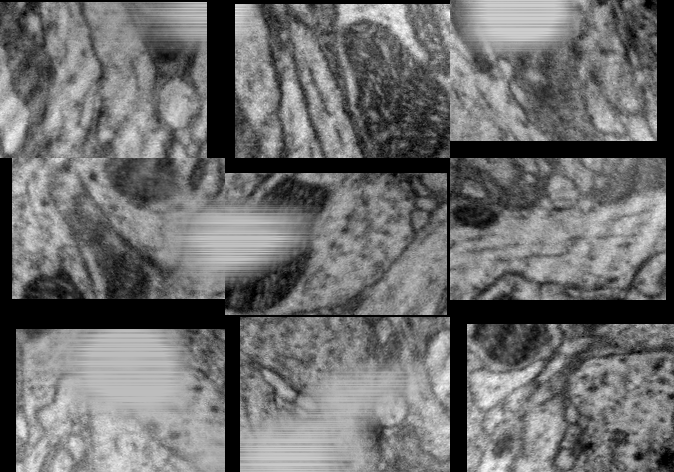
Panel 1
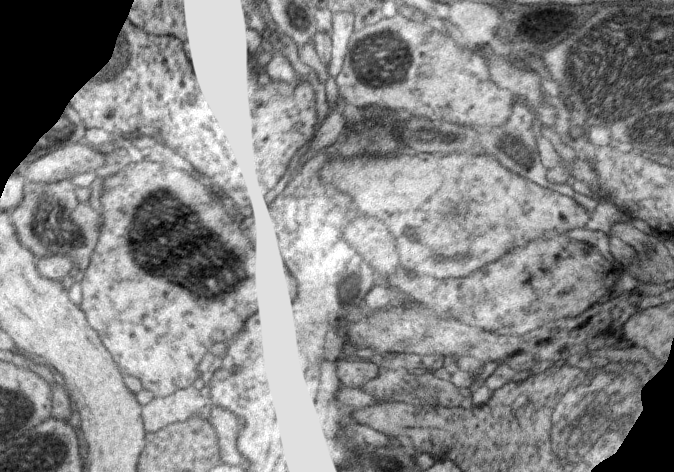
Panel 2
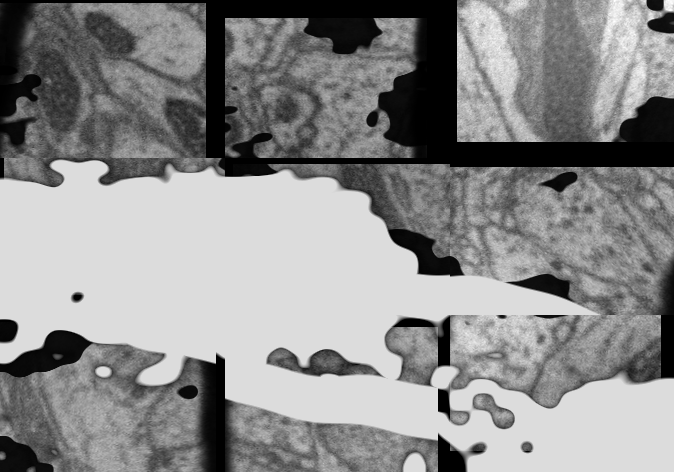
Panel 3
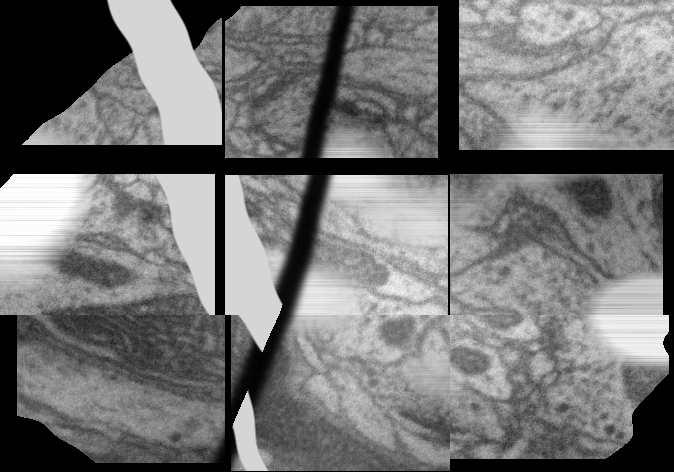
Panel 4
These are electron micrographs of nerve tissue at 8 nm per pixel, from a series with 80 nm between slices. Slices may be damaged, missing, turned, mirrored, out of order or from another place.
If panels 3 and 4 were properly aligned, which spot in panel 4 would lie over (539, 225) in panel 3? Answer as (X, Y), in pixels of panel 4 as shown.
(297, 132)

